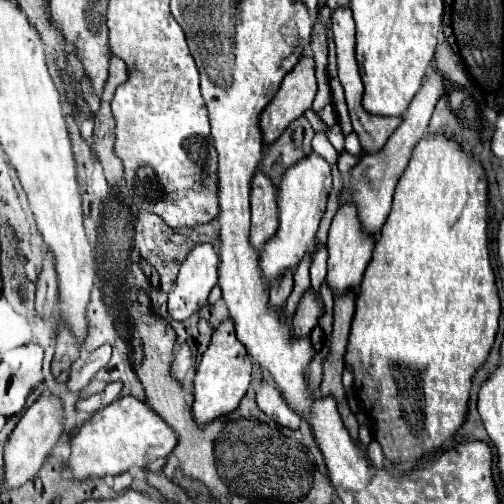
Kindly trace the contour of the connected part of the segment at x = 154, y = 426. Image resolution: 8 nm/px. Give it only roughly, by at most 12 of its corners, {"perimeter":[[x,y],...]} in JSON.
{"perimeter":[[133,396],[71,436],[77,482],[167,458],[175,432]]}

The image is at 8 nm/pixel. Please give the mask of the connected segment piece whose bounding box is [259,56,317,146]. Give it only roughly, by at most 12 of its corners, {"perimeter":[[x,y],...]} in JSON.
{"perimeter":[[301,58],[259,116],[265,146],[311,108],[315,62]]}

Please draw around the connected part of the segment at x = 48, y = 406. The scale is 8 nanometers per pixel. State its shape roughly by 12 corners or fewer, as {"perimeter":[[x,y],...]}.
{"perimeter":[[39,398],[3,446],[3,484],[31,480],[63,430],[57,398]]}

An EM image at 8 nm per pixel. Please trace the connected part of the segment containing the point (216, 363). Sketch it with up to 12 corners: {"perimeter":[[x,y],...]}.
{"perimeter":[[225,320],[193,390],[199,428],[231,414],[251,384],[251,358]]}

